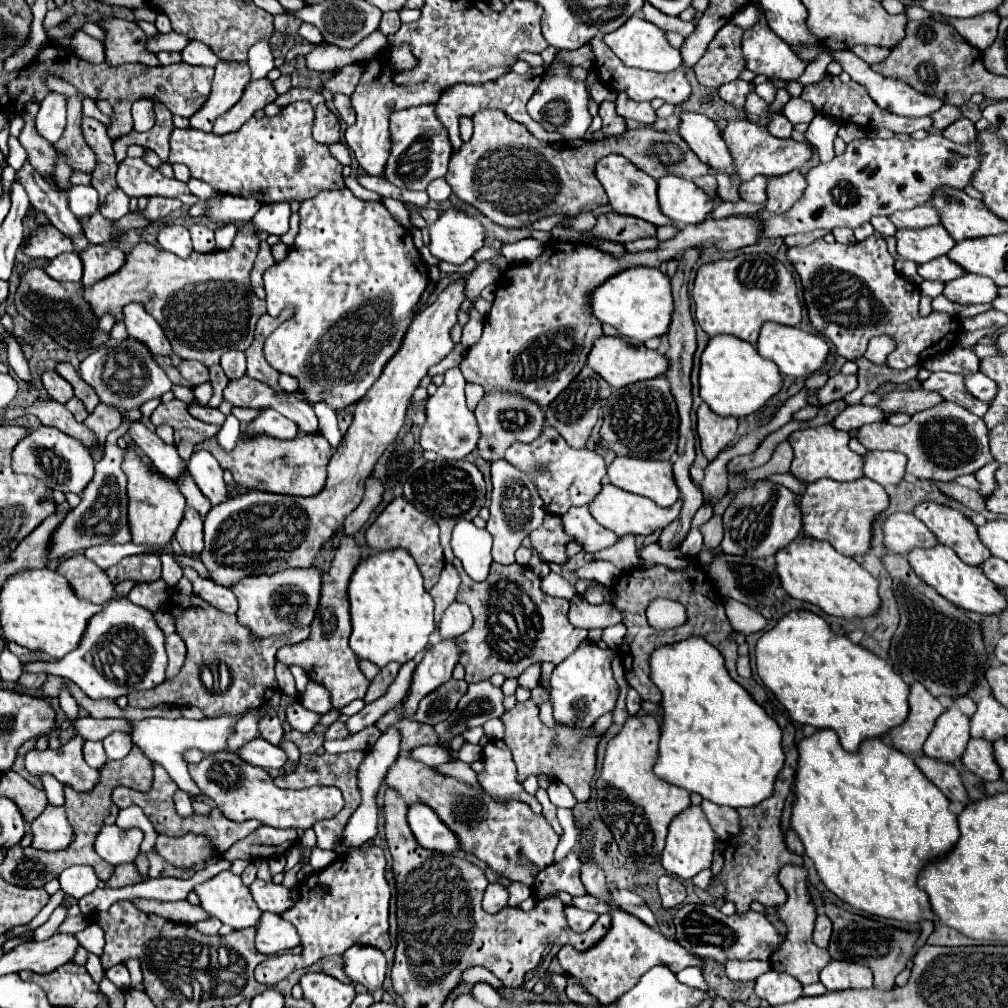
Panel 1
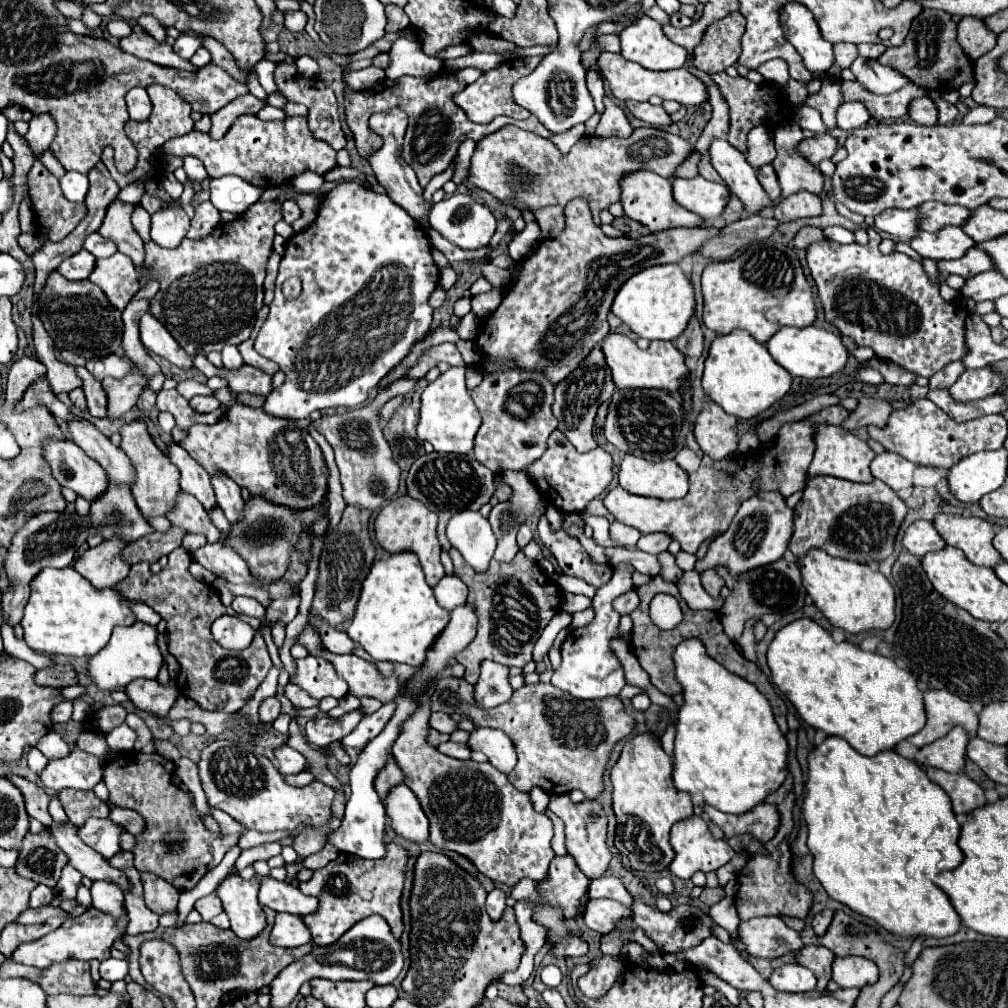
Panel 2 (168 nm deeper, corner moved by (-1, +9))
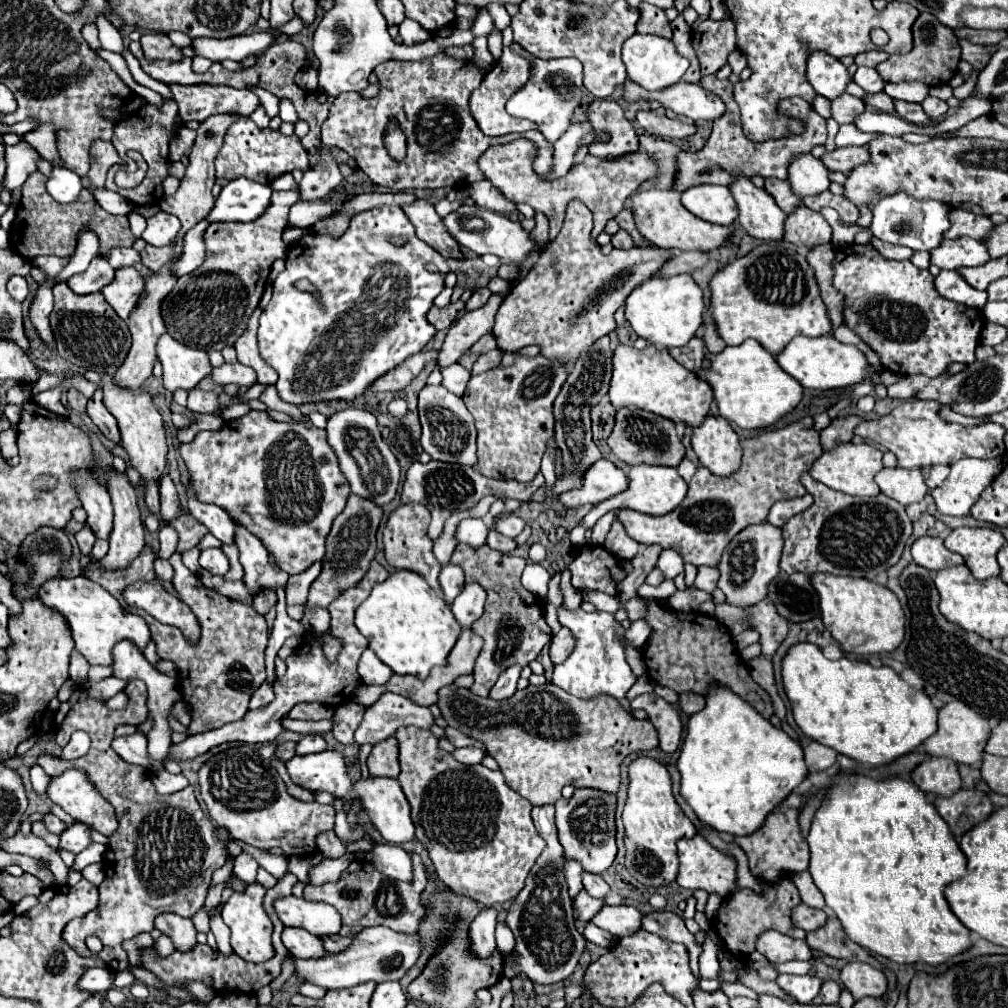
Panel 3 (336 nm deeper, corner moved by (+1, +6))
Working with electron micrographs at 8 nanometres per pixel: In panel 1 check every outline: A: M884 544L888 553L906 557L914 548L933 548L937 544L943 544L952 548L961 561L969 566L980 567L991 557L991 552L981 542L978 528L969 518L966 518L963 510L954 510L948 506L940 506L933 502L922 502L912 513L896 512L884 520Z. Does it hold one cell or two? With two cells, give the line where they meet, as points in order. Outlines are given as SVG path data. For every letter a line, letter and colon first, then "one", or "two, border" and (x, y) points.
A: two, border (911, 513), (933, 534), (938, 543)

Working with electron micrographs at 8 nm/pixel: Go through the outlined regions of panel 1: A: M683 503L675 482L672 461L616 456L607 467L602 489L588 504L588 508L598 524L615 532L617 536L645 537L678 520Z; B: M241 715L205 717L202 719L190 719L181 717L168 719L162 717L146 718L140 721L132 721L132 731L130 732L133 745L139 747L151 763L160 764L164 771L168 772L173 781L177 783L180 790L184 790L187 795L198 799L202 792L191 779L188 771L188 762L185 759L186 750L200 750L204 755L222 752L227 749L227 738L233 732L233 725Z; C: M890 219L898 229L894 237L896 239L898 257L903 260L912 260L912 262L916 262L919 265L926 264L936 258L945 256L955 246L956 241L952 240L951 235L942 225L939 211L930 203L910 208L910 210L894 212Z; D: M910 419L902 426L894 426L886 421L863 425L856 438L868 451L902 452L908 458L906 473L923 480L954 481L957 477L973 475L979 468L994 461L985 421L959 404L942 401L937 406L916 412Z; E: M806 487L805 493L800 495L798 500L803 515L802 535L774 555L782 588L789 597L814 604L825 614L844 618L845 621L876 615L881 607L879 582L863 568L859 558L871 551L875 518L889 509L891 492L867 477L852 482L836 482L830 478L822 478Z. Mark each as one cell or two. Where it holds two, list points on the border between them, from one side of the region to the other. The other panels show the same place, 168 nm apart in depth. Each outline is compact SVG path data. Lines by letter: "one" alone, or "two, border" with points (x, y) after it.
A: two, border (605, 482), (610, 482), (626, 491), (649, 497), (662, 506), (671, 505), (680, 497)
B: one
C: two, border (941, 224), (920, 227), (918, 229), (898, 229)
D: one
E: two, border (801, 536), (826, 540), (844, 555), (858, 558)

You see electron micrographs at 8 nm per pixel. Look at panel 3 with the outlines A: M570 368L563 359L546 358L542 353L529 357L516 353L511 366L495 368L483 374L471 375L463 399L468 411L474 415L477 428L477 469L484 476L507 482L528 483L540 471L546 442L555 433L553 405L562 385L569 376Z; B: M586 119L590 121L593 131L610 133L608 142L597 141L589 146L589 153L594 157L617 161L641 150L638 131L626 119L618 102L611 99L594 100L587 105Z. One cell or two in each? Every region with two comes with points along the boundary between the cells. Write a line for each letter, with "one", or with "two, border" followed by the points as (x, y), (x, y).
A: one
B: one

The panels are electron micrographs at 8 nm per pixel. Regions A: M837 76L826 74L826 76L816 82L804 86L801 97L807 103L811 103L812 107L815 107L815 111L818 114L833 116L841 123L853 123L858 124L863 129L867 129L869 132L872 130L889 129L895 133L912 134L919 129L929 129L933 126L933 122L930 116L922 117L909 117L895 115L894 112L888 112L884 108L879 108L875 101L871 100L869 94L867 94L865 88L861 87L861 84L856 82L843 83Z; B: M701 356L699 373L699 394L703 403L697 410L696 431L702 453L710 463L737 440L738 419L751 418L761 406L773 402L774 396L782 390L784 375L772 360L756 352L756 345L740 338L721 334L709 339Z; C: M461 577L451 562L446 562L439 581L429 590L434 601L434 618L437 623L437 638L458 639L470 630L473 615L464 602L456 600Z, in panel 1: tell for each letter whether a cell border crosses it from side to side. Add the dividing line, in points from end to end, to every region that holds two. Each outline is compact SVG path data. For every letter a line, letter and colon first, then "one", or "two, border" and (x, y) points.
A: one
B: two, border (703, 403), (720, 415), (734, 416), (737, 419)
C: two, border (455, 600), (445, 608), (437, 624)

